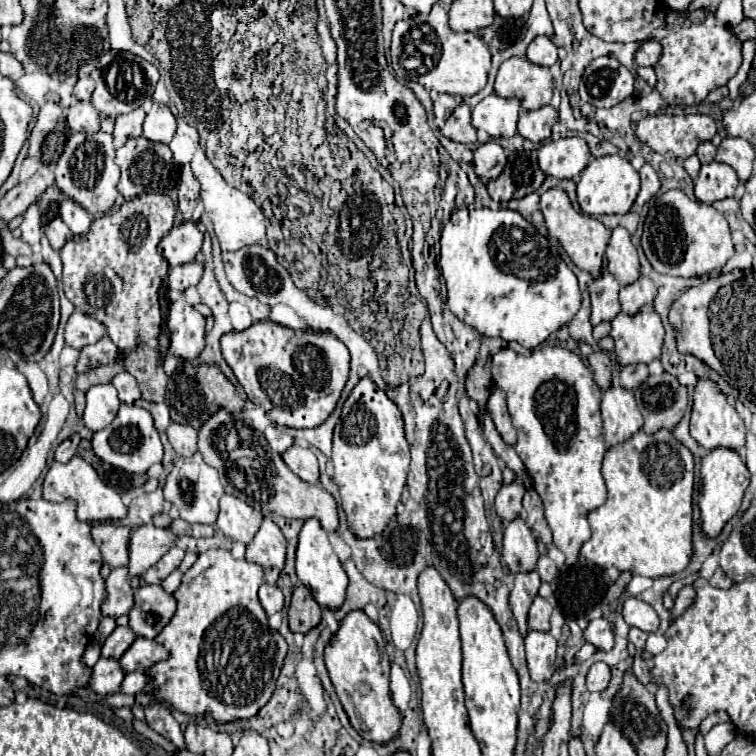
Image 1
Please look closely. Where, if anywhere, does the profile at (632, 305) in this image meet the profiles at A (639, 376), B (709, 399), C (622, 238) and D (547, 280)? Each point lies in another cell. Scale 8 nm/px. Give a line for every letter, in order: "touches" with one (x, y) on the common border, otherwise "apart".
A: apart
B: apart
C: touches (633, 282)
D: apart

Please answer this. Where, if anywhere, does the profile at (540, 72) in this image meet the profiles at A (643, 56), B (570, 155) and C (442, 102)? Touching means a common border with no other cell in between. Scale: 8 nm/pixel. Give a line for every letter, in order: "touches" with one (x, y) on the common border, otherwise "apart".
A: apart
B: apart
C: apart

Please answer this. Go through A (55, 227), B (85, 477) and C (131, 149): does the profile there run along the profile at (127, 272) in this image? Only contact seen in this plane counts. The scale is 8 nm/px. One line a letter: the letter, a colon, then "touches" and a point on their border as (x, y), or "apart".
A: touches (65, 242)
B: apart
C: touches (141, 194)

